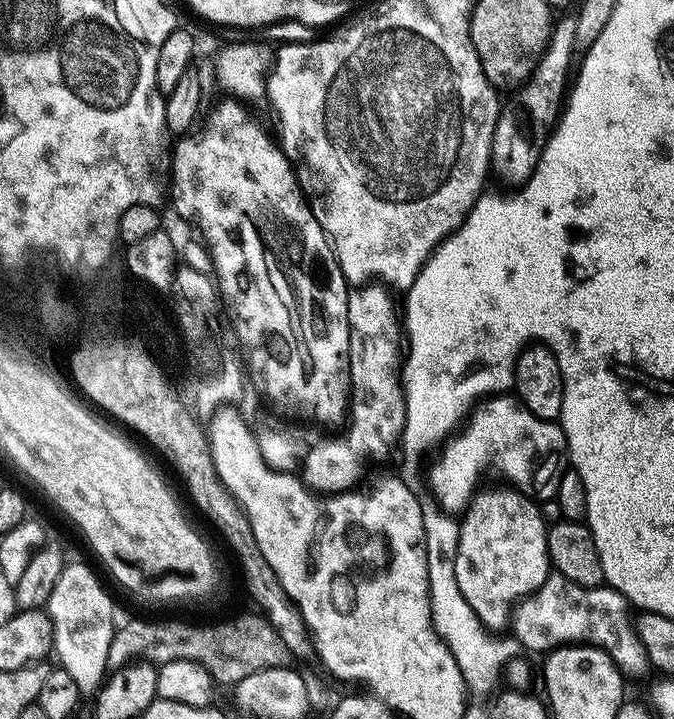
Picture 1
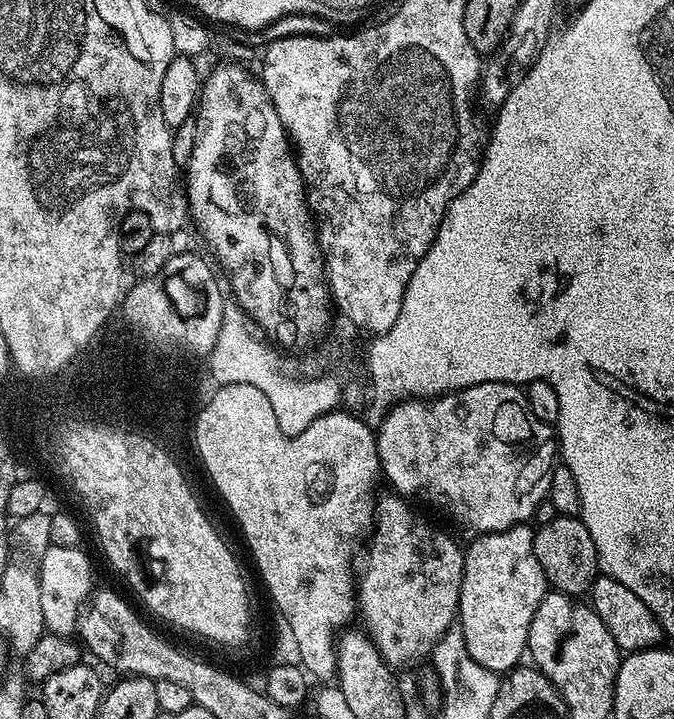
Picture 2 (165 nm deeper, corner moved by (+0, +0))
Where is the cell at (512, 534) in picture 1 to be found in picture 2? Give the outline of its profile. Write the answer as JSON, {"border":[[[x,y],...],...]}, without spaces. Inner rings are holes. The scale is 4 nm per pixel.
{"border":[[[527,523],[513,524],[501,532],[485,532],[475,537],[472,545],[467,545],[464,553],[464,577],[460,587],[460,607],[458,609],[458,630],[464,635],[466,650],[478,666],[497,674],[507,674],[525,659],[528,646],[528,627],[544,600],[550,585],[538,566],[534,554],[534,532]]]}

